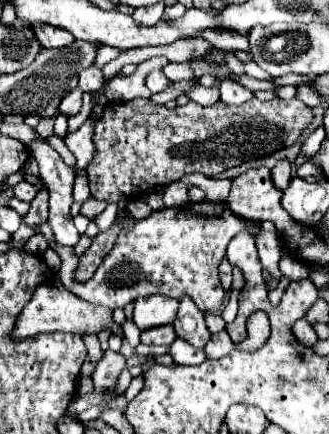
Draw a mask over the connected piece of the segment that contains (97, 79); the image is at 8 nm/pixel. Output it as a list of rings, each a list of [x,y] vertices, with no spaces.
[[[96,65],[88,67],[86,71],[82,71],[80,81],[78,81],[78,89],[80,91],[94,93],[94,91],[100,91],[102,85],[104,85],[104,75],[102,75],[102,71]]]

